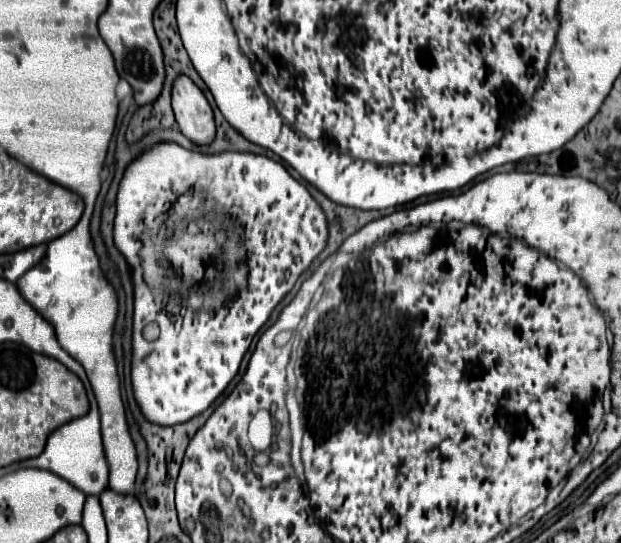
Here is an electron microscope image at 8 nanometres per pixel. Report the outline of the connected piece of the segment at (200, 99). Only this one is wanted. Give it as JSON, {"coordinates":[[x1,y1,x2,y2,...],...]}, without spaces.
{"coordinates":[[185,75,173,85,173,111,179,131,195,145,211,145,215,139,215,121,211,105,201,89]]}

